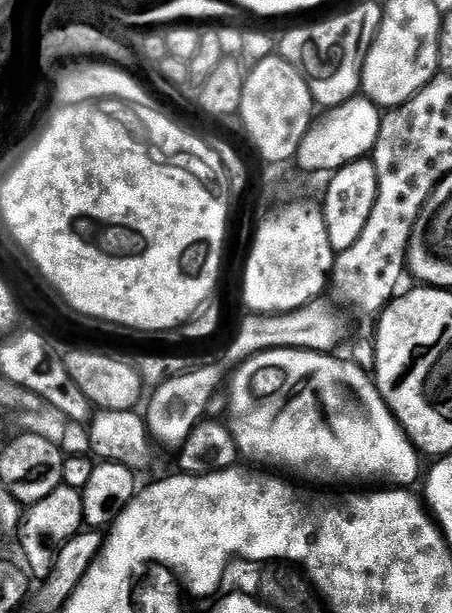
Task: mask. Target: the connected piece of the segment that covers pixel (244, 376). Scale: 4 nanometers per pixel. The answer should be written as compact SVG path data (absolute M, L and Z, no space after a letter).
M263 351L235 368L230 375L232 388L226 391L226 419L236 448L245 460L265 463L268 466L265 468L277 472L289 471L312 483L336 483L339 479L385 479L388 482L385 484L400 489L411 488L411 483L422 475L422 459L416 446L408 440L408 435L392 416L392 410L380 395L373 376L347 358L336 357L335 354L318 351Z

